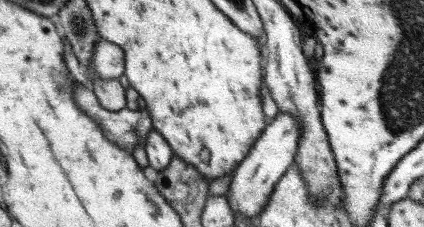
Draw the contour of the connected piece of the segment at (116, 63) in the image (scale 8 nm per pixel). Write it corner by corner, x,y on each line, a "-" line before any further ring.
104,39
97,40
91,54
89,67
92,75
88,75
88,80
98,78
98,80
118,79
124,73
124,57
122,49

